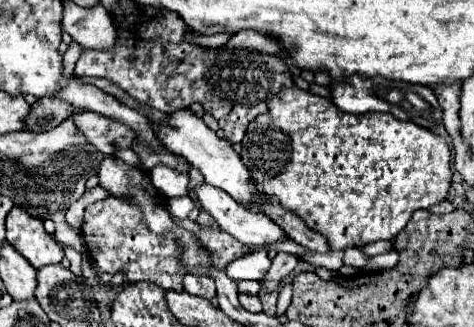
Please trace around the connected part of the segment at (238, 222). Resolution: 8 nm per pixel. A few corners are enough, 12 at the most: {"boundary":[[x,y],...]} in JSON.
{"boundary":[[208,182],[194,186],[202,210],[248,246],[284,238],[268,216],[236,204]]}

